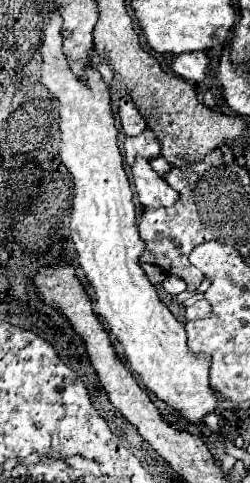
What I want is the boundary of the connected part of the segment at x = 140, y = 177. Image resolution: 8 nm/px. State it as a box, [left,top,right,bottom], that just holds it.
[133,158,177,208]

